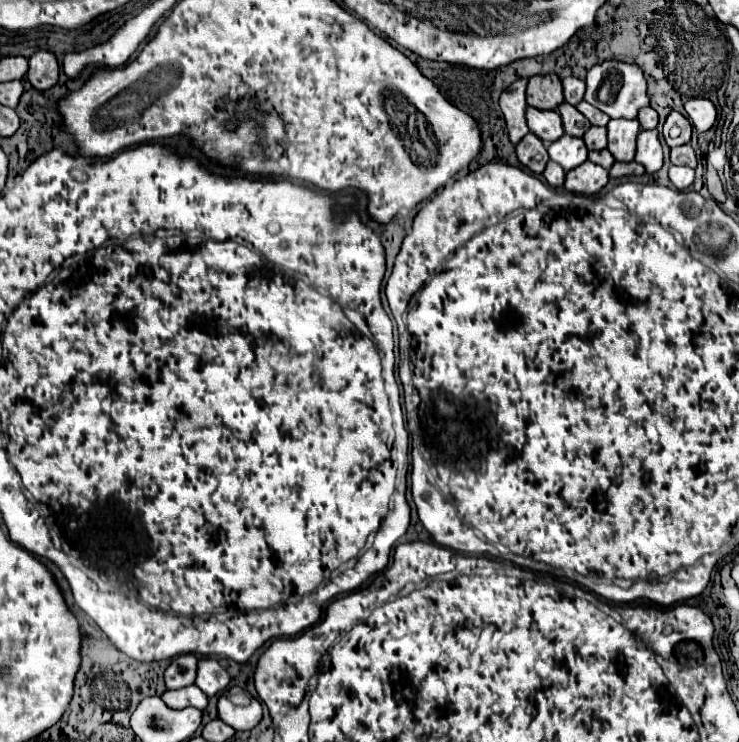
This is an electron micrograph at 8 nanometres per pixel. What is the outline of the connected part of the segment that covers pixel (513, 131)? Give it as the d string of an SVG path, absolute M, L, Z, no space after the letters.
M517 79L501 93L501 99L499 99L501 111L507 121L509 139L513 145L517 145L523 139L523 135L529 133L527 119L525 119L525 107L527 107L525 87L527 87L527 79Z

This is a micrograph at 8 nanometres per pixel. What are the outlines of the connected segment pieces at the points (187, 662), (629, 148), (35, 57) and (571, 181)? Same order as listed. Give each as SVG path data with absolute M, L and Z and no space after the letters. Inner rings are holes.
M179 655L165 669L165 685L167 689L181 689L195 683L197 675L197 657L195 655Z
M611 119L607 123L609 129L609 145L607 149L615 157L615 161L631 161L635 157L635 139L641 131L637 119Z
M47 49L35 51L29 59L27 77L29 77L29 83L39 91L53 87L59 77L59 63L57 63L55 53Z
M585 161L583 165L571 169L565 177L565 189L571 193L581 195L595 195L601 191L609 181L609 171L601 165L595 165L591 161Z

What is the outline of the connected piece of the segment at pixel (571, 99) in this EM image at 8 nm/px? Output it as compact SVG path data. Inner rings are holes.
M565 77L563 91L565 91L565 101L571 105L577 105L585 95L585 81L581 81L577 77Z

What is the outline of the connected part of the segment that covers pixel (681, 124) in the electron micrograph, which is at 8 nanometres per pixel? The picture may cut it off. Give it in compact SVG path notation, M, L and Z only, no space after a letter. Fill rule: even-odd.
M671 111L665 125L663 125L663 137L669 147L677 147L683 143L689 143L691 139L691 123L685 115Z

